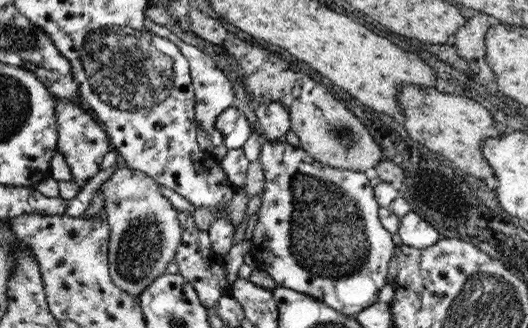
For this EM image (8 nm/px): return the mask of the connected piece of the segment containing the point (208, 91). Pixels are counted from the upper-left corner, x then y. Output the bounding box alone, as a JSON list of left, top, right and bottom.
[143,17,235,147]

